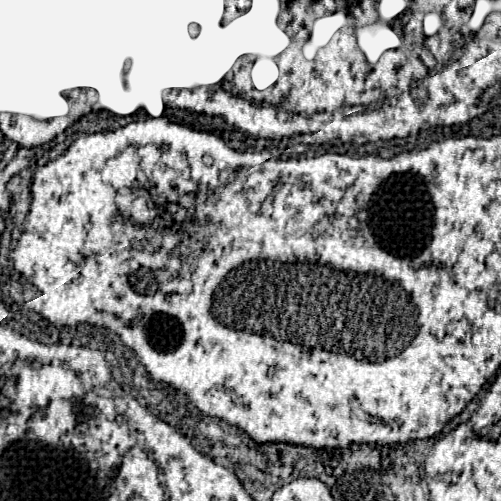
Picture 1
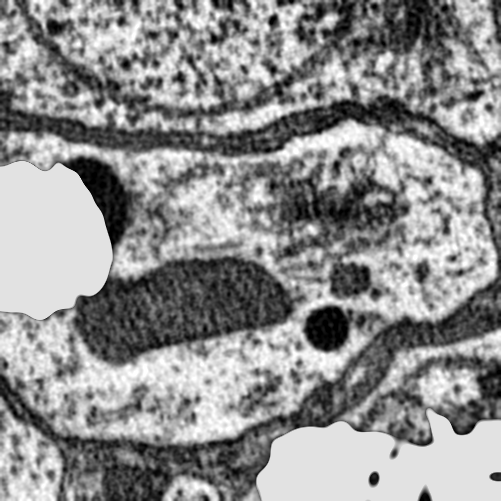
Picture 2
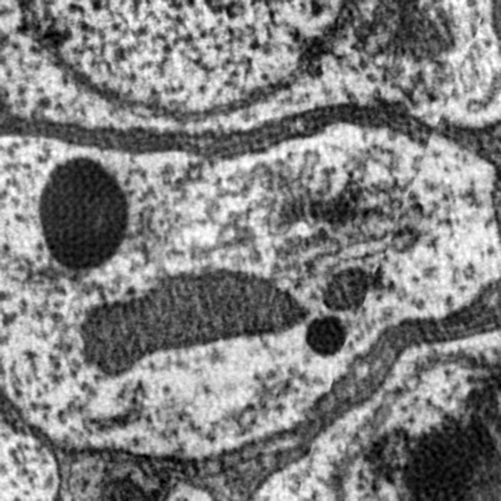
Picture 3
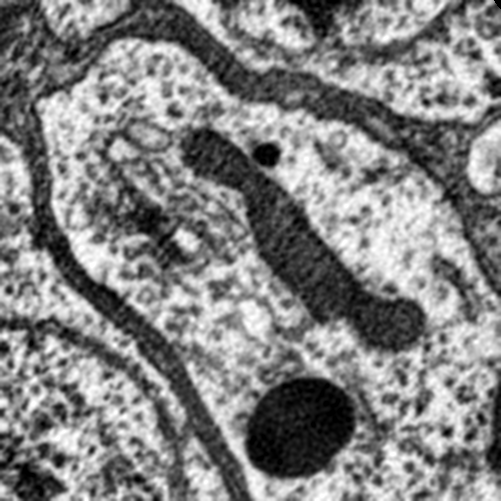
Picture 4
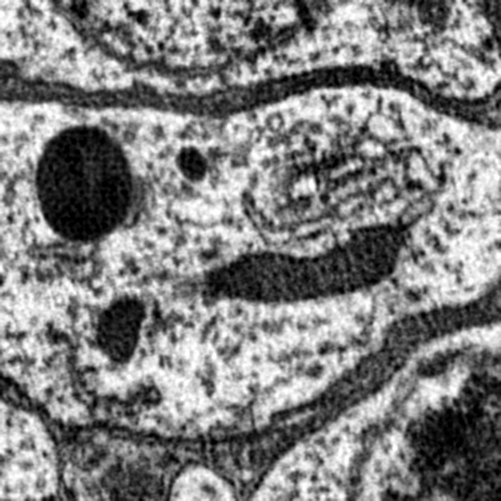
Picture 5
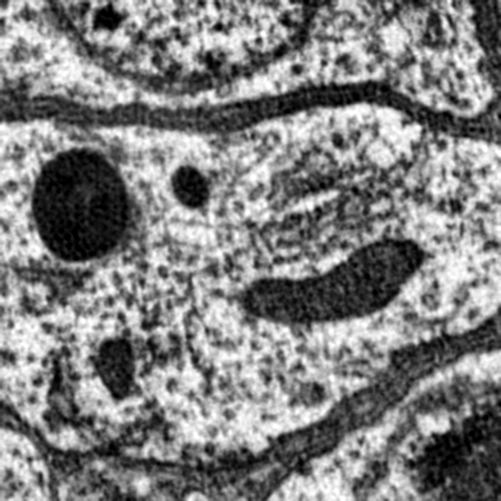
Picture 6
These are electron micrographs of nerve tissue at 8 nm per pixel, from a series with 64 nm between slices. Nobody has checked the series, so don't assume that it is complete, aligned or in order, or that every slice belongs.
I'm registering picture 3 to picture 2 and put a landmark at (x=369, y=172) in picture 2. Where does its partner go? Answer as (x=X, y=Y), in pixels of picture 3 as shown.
(x=367, y=179)

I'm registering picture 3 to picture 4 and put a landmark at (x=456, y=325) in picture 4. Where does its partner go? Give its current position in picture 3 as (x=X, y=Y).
(x=80, y=401)

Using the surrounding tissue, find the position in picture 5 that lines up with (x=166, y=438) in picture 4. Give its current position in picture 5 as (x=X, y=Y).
(x=149, y=66)

